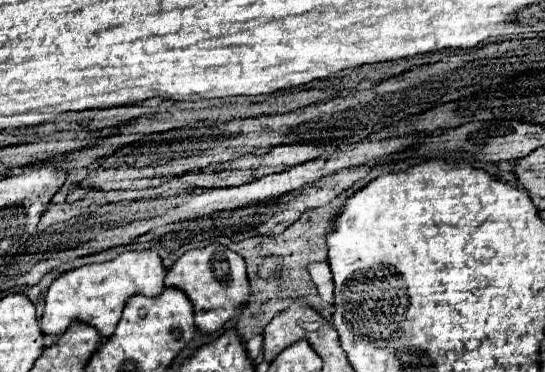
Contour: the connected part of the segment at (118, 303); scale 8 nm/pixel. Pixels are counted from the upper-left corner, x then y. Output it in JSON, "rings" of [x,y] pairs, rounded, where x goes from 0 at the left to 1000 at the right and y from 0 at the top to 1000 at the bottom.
{"rings":[[[233,675],[222,680],[215,696],[196,707],[156,712],[134,728],[116,734],[105,755],[94,761],[86,798],[83,798],[83,841],[75,858],[75,884],[83,901],[112,906],[130,868],[160,868],[174,879],[185,906],[200,911],[211,895],[211,879],[222,858],[229,815],[244,793],[292,793],[303,766],[303,723],[295,712],[295,691],[284,675]]]}

